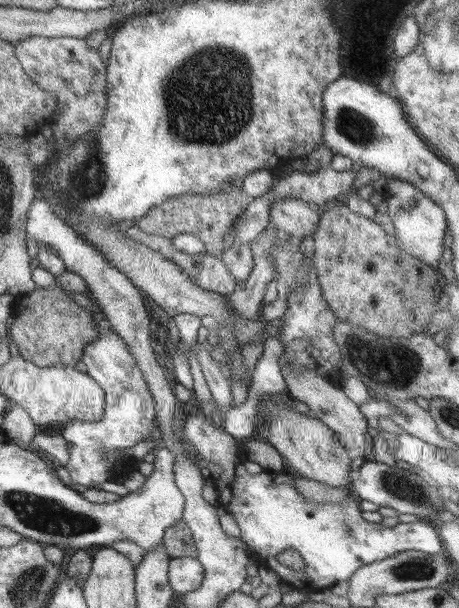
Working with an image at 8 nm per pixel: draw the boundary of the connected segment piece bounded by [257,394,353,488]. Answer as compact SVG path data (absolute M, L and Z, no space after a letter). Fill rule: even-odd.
M287 395L260 396L260 416L270 416L271 423L258 426L257 437L268 440L278 451L290 469L290 474L306 478L331 487L348 487L353 478L350 470L350 456L340 443L338 434L326 426L320 419L306 417L304 413L294 410L293 400ZM332 455L338 456L333 460Z

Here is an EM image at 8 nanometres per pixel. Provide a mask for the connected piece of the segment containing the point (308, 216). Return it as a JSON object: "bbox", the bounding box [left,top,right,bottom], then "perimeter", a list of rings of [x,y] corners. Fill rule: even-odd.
{"bbox":[269,199,319,240],"perimeter":[[[283,199],[273,203],[269,222],[270,227],[302,240],[316,233],[319,216],[311,204],[297,199]]]}

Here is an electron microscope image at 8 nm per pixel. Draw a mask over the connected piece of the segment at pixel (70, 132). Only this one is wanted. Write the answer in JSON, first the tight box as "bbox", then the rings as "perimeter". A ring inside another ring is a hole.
{"bbox":[14,36,107,151],"perimeter":[[[30,36],[14,43],[14,53],[24,72],[44,91],[54,93],[58,108],[52,114],[52,148],[66,151],[78,137],[88,134],[102,121],[106,111],[107,64],[102,60],[99,49],[91,49],[84,38],[46,38]]]}

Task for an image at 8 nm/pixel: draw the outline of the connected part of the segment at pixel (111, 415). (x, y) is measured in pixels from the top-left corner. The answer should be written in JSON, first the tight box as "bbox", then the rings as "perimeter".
{"bbox":[60,329,156,489],"perimeter":[[[112,329],[99,336],[94,343],[84,349],[81,361],[86,364],[86,374],[91,376],[103,389],[105,397],[105,413],[99,421],[68,421],[64,427],[60,428],[60,433],[66,439],[69,450],[69,461],[66,465],[73,484],[82,484],[88,488],[100,489],[100,484],[112,481],[111,477],[123,477],[133,471],[140,471],[137,468],[137,460],[126,453],[128,448],[136,446],[138,442],[150,438],[152,432],[156,432],[156,409],[154,409],[154,399],[148,389],[148,383],[144,379],[144,373],[140,371],[134,355],[130,353],[128,344]]]}

